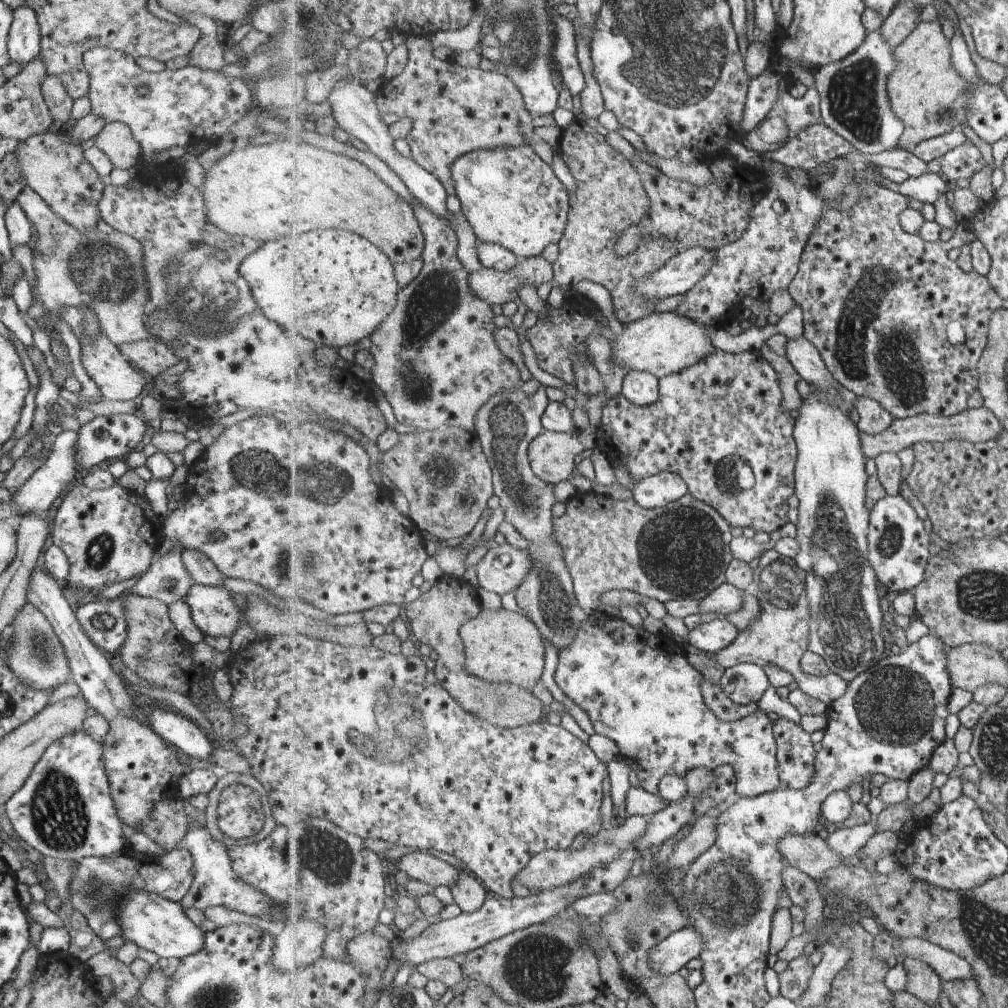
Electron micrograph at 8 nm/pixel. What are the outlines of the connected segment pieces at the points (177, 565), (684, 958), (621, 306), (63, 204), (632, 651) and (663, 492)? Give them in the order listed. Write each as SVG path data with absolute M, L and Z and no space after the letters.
M174 548L157 562L151 562L137 584L123 594L151 597L166 605L183 599L191 580L181 562L180 552L179 548Z
M692 924L658 940L659 946L649 950L649 966L657 970L657 976L669 976L683 972L695 959L699 960L705 948L703 936Z
M573 120L562 130L559 140L562 150L561 158L572 174L577 186L576 192L571 196L570 213L568 225L564 232L564 237L558 243L559 254L554 266L554 281L563 286L573 287L579 280L591 279L603 286L608 287L614 300L617 317L624 323L639 322L642 318L648 317L659 310L661 297L654 297L645 294L641 290L640 284L651 278L659 269L662 269L673 257L676 257L682 249L669 237L653 233L647 238L641 236L639 248L633 250L631 256L622 257L618 255L617 245L624 233L633 225L639 225L645 217L650 216L652 210L652 200L649 196L644 180L636 169L636 166L627 158L624 158L607 140L591 128L589 124Z
M47 130L17 145L14 153L26 185L32 188L43 202L69 226L81 233L92 231L99 220L97 203L101 200L105 181L86 161L83 152L69 139L60 138Z
M591 614L575 642L559 650L554 680L563 693L585 711L595 732L611 738L619 746L621 758L629 766L635 766L632 770L644 790L659 793L661 780L669 774L685 776L697 766L715 770L722 765L733 766L740 797L756 798L781 789L778 743L769 716L759 709L736 722L717 718L704 704L701 689L704 675L689 663L683 649L684 645L675 643L667 634L650 634L644 628L633 628L621 617L597 618Z
M665 471L663 474L647 477L635 483L633 499L646 509L660 509L668 504L683 500L690 490L688 482L677 473Z

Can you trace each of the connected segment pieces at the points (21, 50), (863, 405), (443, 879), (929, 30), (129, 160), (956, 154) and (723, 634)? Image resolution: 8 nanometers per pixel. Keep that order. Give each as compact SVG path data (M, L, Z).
M23 3L13 10L7 39L10 62L22 64L22 68L40 54L40 30L35 11Z
M862 396L852 402L855 417L863 433L876 435L885 432L893 424L894 416L881 406L881 402L868 396Z
M417 850L403 856L394 866L405 871L411 879L421 880L434 887L449 886L450 889L463 874L445 860Z
M941 18L921 21L915 32L895 48L898 65L889 77L888 93L895 114L906 124L901 149L912 150L924 140L957 130L967 120L965 104L971 85L953 68L951 42L941 24Z
M122 122L103 125L95 135L94 145L107 156L113 167L130 169L140 163L140 146L130 128Z
M967 139L943 156L939 174L944 180L971 178L985 165L981 157L981 150L970 139Z
M723 620L701 623L697 628L688 632L689 643L703 651L719 652L725 646L737 640L740 631L735 624Z

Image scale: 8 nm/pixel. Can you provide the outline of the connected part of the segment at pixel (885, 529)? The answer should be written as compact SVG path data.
M888 494L872 508L868 539L869 560L878 580L886 588L902 593L911 591L925 580L931 558L929 532L917 510L903 496Z

